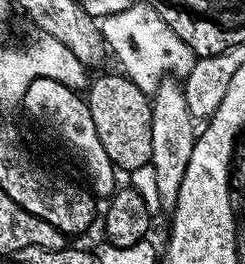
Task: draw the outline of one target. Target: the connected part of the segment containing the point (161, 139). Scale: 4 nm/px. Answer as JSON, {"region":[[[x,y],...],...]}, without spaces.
{"region":[[[167,78],[159,86],[157,92],[152,93],[151,103],[153,113],[151,114],[151,158],[149,164],[153,168],[153,188],[157,191],[157,200],[165,207],[172,210],[179,198],[179,185],[183,182],[183,170],[187,170],[187,162],[191,162],[191,150],[195,139],[195,129],[191,122],[191,114],[187,111],[187,98],[184,87],[176,79]]]}

